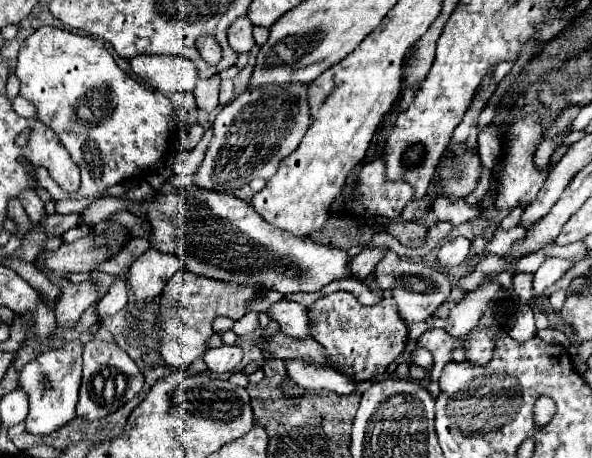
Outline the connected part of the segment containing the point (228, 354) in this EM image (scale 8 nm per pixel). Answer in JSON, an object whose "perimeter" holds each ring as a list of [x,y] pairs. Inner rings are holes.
{"perimeter":[[[221,345],[215,349],[209,349],[209,353],[205,353],[203,361],[207,363],[209,371],[213,373],[229,373],[235,371],[235,367],[241,363],[243,359],[243,349],[239,345]]]}

